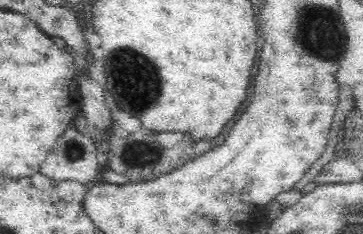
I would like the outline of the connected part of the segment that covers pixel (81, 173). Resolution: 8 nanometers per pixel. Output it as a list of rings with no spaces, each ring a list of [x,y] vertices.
[[[72,124],[57,139],[38,171],[56,181],[74,180],[86,185],[103,175],[97,153],[90,135],[78,132]]]

